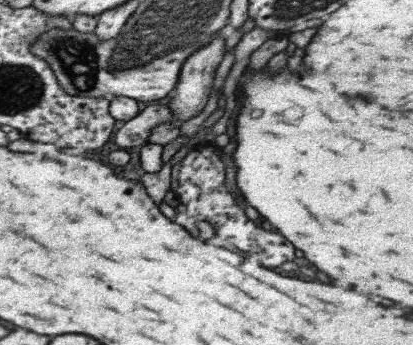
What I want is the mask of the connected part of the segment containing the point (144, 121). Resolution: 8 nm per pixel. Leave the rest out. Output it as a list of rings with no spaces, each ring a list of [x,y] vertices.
[[[169,103],[166,105],[149,105],[139,112],[133,119],[126,121],[117,133],[115,133],[115,144],[120,149],[143,147],[149,140],[151,130],[159,123],[170,123],[174,117]]]

